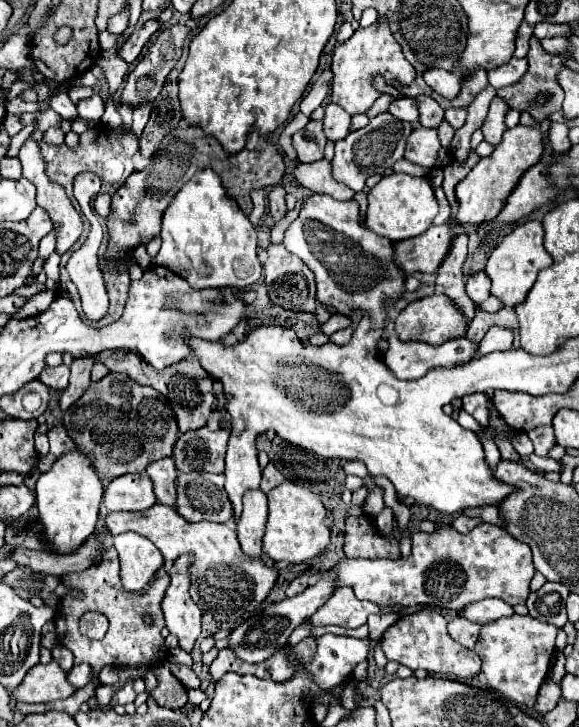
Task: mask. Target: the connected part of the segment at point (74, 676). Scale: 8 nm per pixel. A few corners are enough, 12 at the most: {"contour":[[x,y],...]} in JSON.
{"contour":[[88,663],[74,665],[68,679],[80,687],[94,683]]}

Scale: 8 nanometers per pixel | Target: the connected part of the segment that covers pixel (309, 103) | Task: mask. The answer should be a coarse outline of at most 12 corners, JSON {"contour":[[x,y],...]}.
{"contour":[[326,67],[310,93],[300,101],[300,111],[310,117],[326,99],[332,69]]}

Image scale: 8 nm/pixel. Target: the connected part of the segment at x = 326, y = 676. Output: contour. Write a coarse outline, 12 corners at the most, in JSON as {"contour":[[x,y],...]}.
{"contour":[[316,639],[304,665],[330,691],[368,659],[372,639]]}

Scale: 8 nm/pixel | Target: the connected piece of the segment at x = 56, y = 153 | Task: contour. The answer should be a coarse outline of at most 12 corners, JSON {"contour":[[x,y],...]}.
{"contour":[[100,123],[80,145],[40,141],[50,181],[73,206],[74,177],[92,171],[114,195],[134,171],[138,137],[128,127],[108,133]]}

